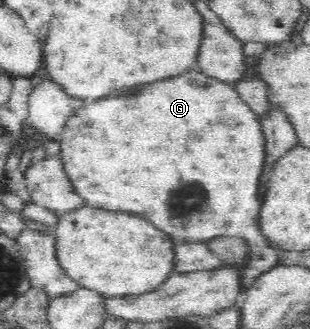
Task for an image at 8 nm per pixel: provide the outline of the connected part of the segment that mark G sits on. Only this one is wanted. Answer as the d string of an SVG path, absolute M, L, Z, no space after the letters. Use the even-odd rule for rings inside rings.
M192 68L187 72L171 77L171 79L163 79L163 81L155 81L151 85L141 85L135 91L129 91L125 95L109 95L105 99L99 99L91 105L83 105L79 110L75 111L71 117L64 123L62 133L59 135L59 143L61 143L60 158L67 172L75 193L83 198L87 205L91 207L101 207L101 209L109 209L109 211L133 211L133 213L143 213L143 209L147 209L145 199L149 195L151 199L151 187L163 189L163 191L171 191L171 207L173 207L173 215L177 217L177 227L181 227L179 217L185 215L185 227L183 233L185 237L189 237L187 242L204 242L214 237L238 237L246 243L246 253L248 260L243 263L242 279L243 289L247 289L255 279L267 271L271 271L277 265L278 256L277 248L270 243L269 239L263 235L261 229L257 227L257 219L259 219L260 209L262 208L261 199L259 199L259 179L263 173L263 161L265 161L265 136L263 128L257 115L250 109L245 100L241 98L238 91L233 85L226 84L223 80L209 77L197 68Z

